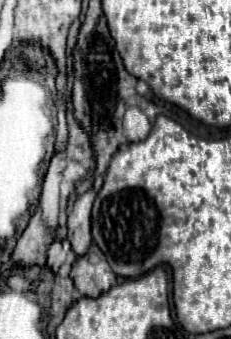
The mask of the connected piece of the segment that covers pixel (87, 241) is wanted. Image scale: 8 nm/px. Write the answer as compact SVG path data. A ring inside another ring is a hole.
M89 189L87 193L83 193L75 201L73 211L69 213L67 239L77 257L83 257L91 245L91 205L95 201L95 195L97 195L95 189Z

